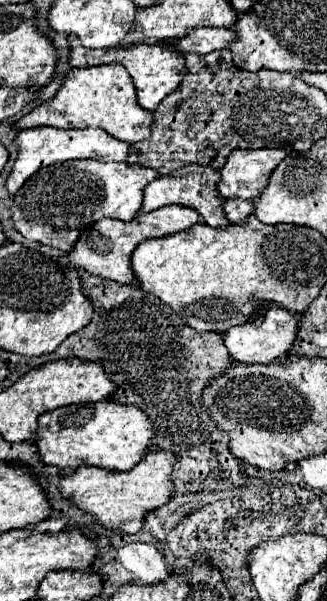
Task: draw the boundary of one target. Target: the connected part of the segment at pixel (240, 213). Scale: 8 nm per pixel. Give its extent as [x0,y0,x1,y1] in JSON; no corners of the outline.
[223,200,253,224]

